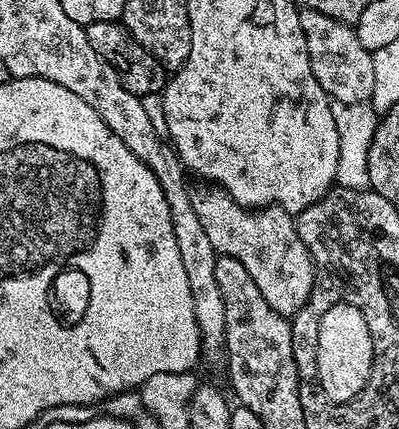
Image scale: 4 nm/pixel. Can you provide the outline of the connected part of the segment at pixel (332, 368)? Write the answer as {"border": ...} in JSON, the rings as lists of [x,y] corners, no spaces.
{"border":[[[344,302],[331,305],[319,321],[315,344],[317,347],[315,378],[323,391],[321,392],[323,398],[335,405],[351,402],[366,386],[373,365],[373,343],[370,329],[360,309]]]}

